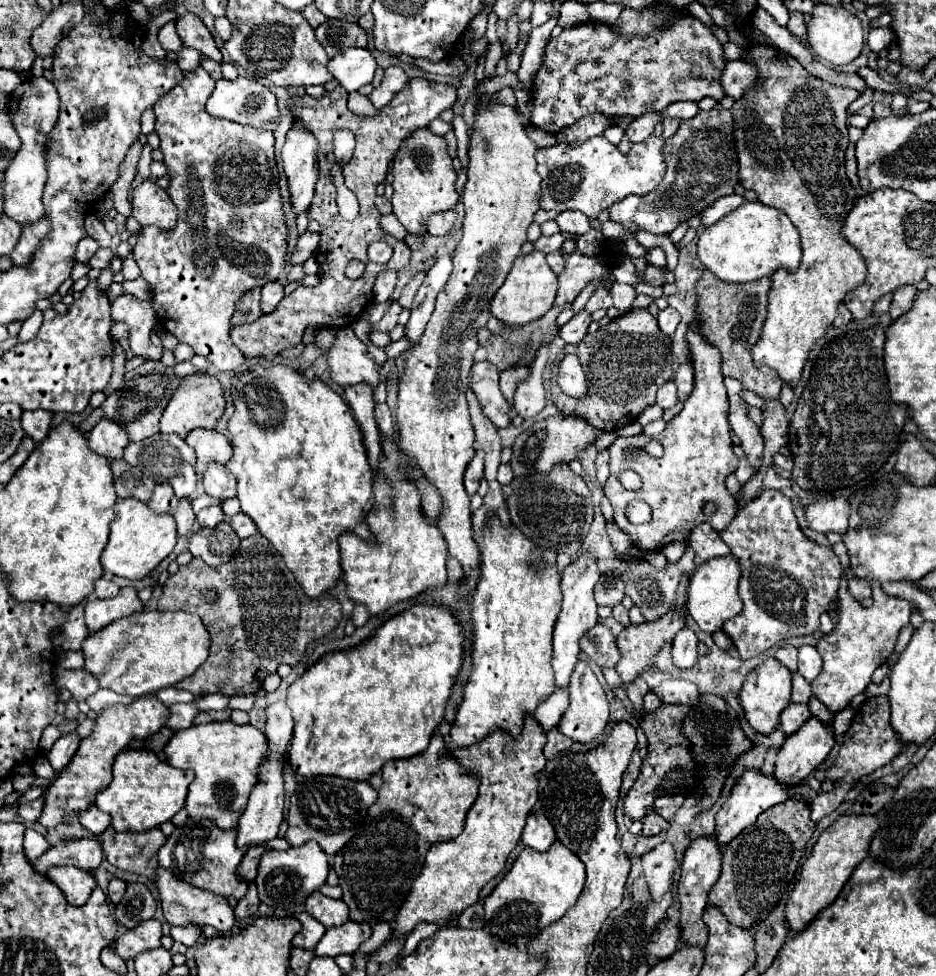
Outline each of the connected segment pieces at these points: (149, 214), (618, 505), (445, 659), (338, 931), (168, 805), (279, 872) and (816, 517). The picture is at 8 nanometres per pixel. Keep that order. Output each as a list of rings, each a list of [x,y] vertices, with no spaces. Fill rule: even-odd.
[[[145,180],[133,190],[131,198],[133,206],[133,218],[141,226],[157,226],[161,230],[175,228],[177,222],[177,210],[171,202],[169,194],[159,188],[153,180]]]
[[[697,320],[689,326],[687,342],[695,366],[695,388],[691,396],[685,400],[683,410],[671,422],[667,422],[661,434],[655,436],[665,448],[663,458],[651,458],[643,450],[645,444],[651,440],[651,436],[645,434],[631,438],[617,438],[609,448],[611,476],[605,484],[605,496],[611,500],[611,506],[615,510],[615,524],[631,538],[633,546],[645,552],[649,550],[657,552],[669,542],[687,542],[693,528],[703,522],[709,522],[715,532],[721,532],[723,528],[727,528],[727,524],[733,520],[737,512],[737,500],[725,488],[725,478],[737,470],[739,460],[733,454],[731,428],[727,420],[729,404],[727,404],[727,392],[723,386],[723,374],[719,364],[721,354],[699,334]],[[625,448],[639,448],[639,452],[633,456],[625,456]],[[621,470],[635,470],[641,476],[643,488],[625,490],[623,484],[617,480]],[[635,498],[641,498],[651,506],[653,510],[651,522],[635,526],[627,520],[625,506]],[[707,502],[717,504],[713,516],[703,514],[703,504]]]
[[[417,604],[387,620],[371,640],[357,648],[329,652],[287,688],[287,706],[295,718],[289,766],[297,776],[339,776],[369,780],[387,760],[411,758],[423,752],[443,722],[445,704],[463,662],[463,632],[443,606]]]
[[[349,920],[343,926],[331,926],[319,940],[315,954],[331,958],[339,954],[353,954],[369,936],[371,936],[369,924],[355,924],[353,920]]]
[[[125,750],[113,762],[113,780],[99,792],[95,806],[111,816],[111,826],[117,832],[143,832],[169,822],[183,806],[187,788],[193,782],[191,770],[179,770],[161,762],[149,750]]]
[[[305,842],[303,846],[297,848],[287,848],[285,852],[279,850],[267,850],[261,856],[259,868],[257,868],[257,890],[259,898],[263,904],[271,906],[277,914],[287,914],[287,912],[303,912],[303,904],[309,894],[319,890],[321,884],[325,884],[329,874],[329,862],[325,852],[319,848],[319,844]]]
[[[821,496],[817,502],[805,508],[807,516],[807,526],[815,532],[827,534],[827,532],[837,532],[845,534],[847,532],[847,520],[849,520],[849,500],[843,496]]]

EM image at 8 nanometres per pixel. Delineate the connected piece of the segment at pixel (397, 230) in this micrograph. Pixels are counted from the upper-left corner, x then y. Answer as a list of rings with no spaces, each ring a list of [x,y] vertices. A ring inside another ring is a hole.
[[[395,214],[381,216],[381,228],[387,230],[389,234],[393,234],[397,240],[403,240],[407,236],[407,230],[403,228],[403,224],[399,224],[399,220],[397,220]]]

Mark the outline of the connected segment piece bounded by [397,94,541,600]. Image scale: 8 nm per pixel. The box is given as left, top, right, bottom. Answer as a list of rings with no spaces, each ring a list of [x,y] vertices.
[[[491,94],[479,96],[479,102],[485,102],[489,108],[477,106],[467,168],[469,180],[461,194],[465,202],[463,238],[453,252],[453,272],[437,296],[435,312],[423,336],[403,354],[405,370],[399,376],[397,408],[401,452],[421,468],[423,476],[443,498],[435,526],[445,536],[449,554],[463,566],[463,580],[457,594],[467,600],[475,592],[481,558],[471,528],[469,494],[463,488],[463,472],[475,454],[475,436],[465,398],[469,388],[467,376],[473,366],[473,354],[479,348],[477,330],[487,324],[491,298],[505,282],[513,260],[527,242],[525,234],[539,210],[541,194],[541,176],[535,170],[537,146],[527,138],[515,108],[495,104]]]

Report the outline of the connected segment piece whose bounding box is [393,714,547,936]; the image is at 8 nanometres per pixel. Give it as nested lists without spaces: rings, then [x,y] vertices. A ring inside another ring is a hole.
[[[527,714],[525,724],[523,724],[523,732],[517,738],[507,736],[507,732],[491,732],[491,736],[487,736],[487,740],[481,740],[479,744],[471,744],[471,748],[455,748],[455,752],[451,752],[461,764],[471,768],[481,778],[479,796],[477,796],[475,804],[469,808],[467,818],[465,818],[465,828],[455,838],[455,842],[449,840],[449,842],[433,844],[433,848],[427,852],[423,870],[415,878],[411,892],[407,894],[407,900],[403,902],[403,908],[399,908],[399,916],[395,916],[393,936],[405,936],[421,922],[445,926],[449,922],[449,918],[459,916],[465,908],[473,906],[479,900],[479,892],[483,890],[483,886],[489,880],[493,880],[497,874],[503,872],[511,850],[521,840],[525,820],[537,802],[537,778],[535,778],[535,774],[541,772],[547,764],[547,760],[543,756],[545,744],[547,744],[545,732],[539,728],[539,722],[531,714]]]

